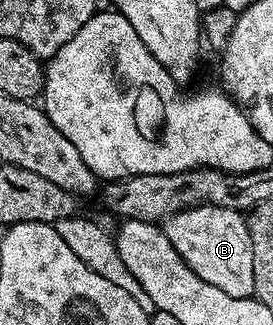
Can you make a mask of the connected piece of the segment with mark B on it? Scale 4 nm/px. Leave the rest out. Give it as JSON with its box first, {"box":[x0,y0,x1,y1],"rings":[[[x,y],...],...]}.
{"box":[165,206,255,298],"rings":[[[195,206],[173,215],[165,223],[169,244],[213,288],[221,288],[234,298],[250,298],[255,293],[253,284],[253,248],[247,231],[247,218],[238,210],[216,206]]]}

